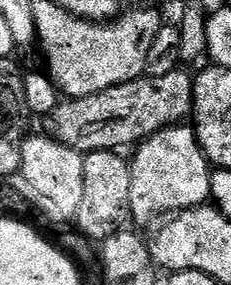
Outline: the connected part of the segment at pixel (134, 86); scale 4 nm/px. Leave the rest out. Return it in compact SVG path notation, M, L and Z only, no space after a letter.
M178 67L167 75L156 77L144 75L135 81L109 87L109 91L97 91L97 95L60 100L59 105L53 107L53 111L45 118L46 132L56 141L65 143L84 155L106 149L123 151L126 150L126 145L138 146L154 133L160 133L162 129L170 129L173 125L186 122L192 116L191 104L195 82L192 74L186 72L188 72L186 68Z

